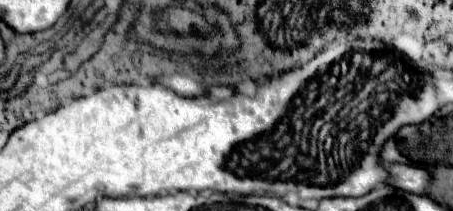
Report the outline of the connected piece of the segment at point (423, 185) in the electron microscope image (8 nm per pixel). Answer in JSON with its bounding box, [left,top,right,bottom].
[389,165,431,193]

